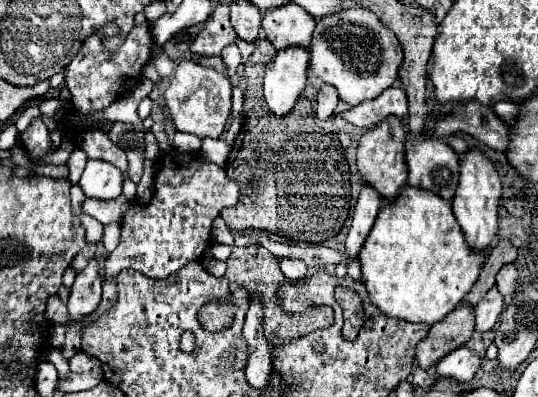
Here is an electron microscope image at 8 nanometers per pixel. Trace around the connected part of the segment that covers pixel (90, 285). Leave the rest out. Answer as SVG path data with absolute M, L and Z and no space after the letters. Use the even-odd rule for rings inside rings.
M90 260L86 268L76 274L68 300L68 322L80 322L98 308L102 300L102 278L98 270L98 262Z

